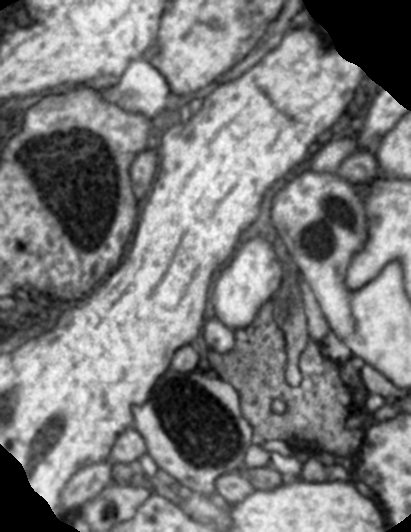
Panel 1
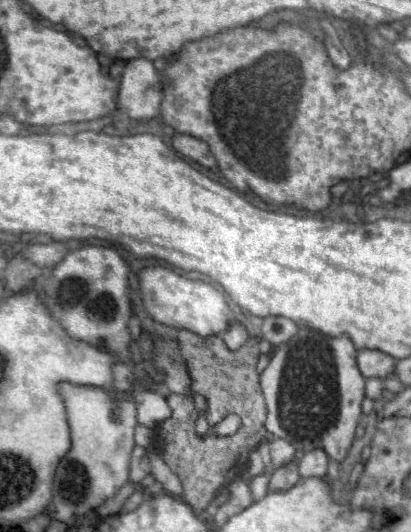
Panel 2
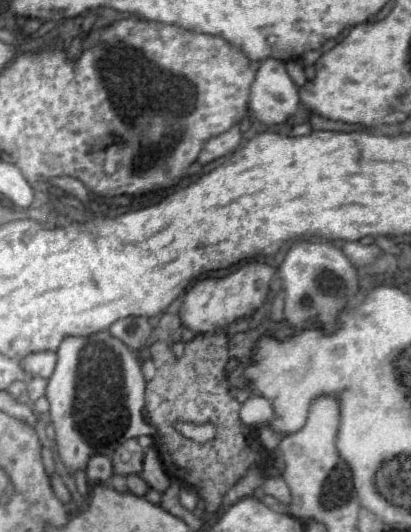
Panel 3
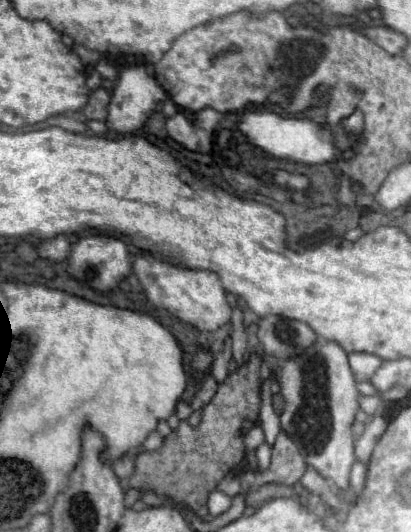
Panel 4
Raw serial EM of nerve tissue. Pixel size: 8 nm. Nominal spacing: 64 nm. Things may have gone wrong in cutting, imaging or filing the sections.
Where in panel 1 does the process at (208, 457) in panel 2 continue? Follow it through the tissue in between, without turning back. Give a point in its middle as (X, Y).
(319, 407)

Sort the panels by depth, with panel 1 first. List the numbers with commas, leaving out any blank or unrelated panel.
1, 2, 3, 4

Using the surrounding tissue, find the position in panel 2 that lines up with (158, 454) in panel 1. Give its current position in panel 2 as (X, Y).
(357, 386)

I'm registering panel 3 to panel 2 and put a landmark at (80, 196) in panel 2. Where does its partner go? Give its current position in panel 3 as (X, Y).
(330, 196)

